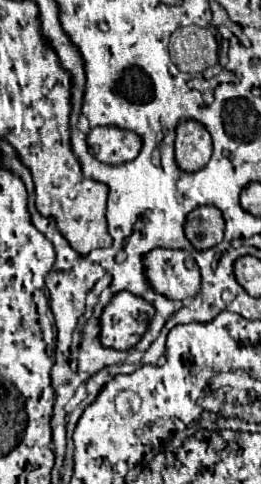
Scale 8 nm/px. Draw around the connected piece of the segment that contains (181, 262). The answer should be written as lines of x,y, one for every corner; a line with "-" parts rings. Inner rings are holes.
163,247
151,249
143,257
143,269
153,291
167,299
187,301
201,289
199,267
189,251

